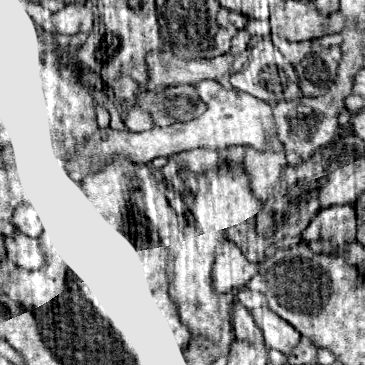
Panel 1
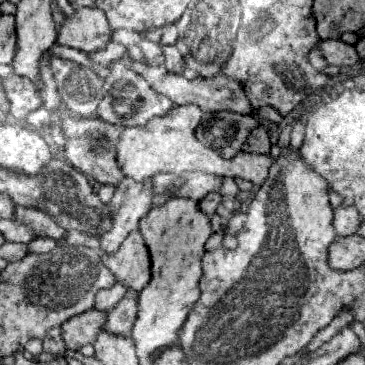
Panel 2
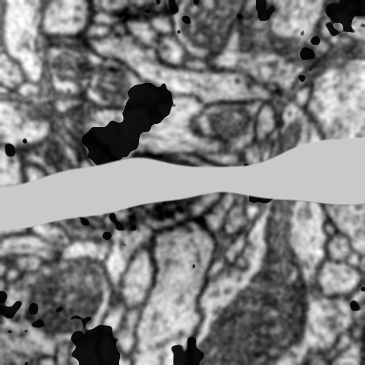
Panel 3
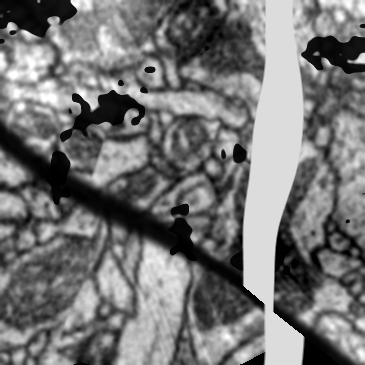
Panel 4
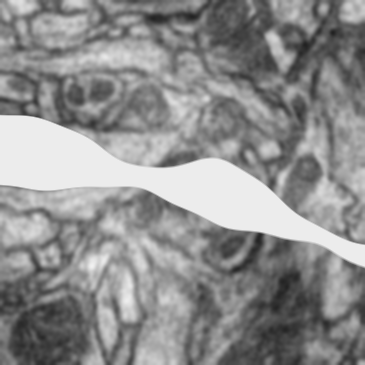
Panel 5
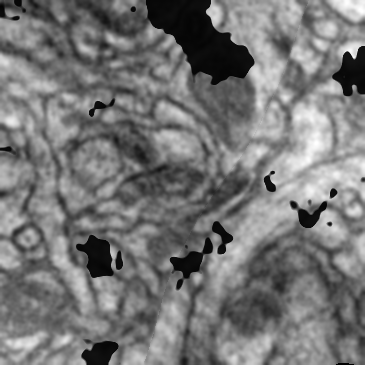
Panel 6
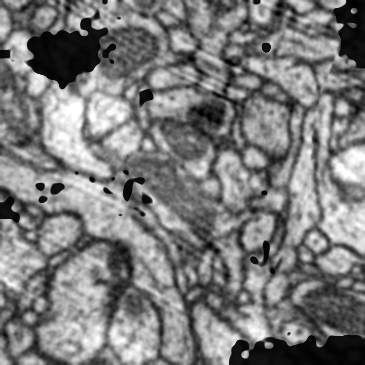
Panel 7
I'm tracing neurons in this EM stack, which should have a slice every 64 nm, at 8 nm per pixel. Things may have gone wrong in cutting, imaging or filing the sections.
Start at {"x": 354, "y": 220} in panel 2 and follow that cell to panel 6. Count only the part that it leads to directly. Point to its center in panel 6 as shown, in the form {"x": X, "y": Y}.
{"x": 353, "y": 211}

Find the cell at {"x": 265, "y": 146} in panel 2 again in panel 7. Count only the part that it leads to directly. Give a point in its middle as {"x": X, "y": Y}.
{"x": 123, "y": 140}

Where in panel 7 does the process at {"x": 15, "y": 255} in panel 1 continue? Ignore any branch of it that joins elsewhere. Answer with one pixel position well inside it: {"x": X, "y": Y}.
{"x": 57, "y": 232}

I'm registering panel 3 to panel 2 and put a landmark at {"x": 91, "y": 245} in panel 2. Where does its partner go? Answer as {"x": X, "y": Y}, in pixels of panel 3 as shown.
{"x": 100, "y": 260}

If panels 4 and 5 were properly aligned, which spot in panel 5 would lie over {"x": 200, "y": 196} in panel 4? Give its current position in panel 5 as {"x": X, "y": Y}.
{"x": 235, "y": 251}

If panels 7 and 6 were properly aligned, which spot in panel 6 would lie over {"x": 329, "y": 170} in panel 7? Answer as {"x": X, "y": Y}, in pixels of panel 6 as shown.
{"x": 21, "y": 178}

